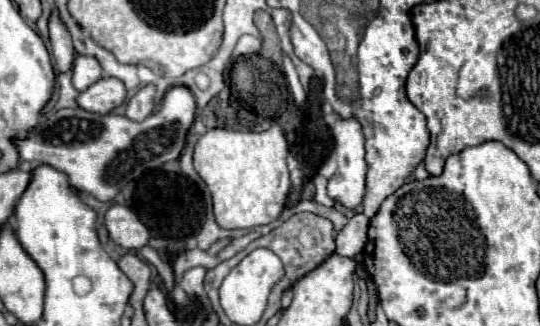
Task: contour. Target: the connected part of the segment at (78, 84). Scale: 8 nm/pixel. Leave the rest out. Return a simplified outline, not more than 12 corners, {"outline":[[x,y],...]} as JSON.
{"outline":[[76,57],[72,83],[88,89],[102,69],[94,57]]}

